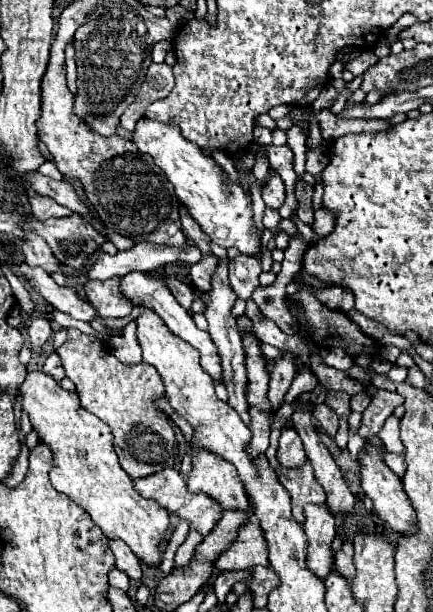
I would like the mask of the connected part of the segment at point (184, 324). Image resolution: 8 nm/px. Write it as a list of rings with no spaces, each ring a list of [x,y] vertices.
[[[133,271],[131,275],[123,275],[123,277],[121,277],[121,281],[119,281],[119,291],[121,291],[123,295],[127,295],[129,301],[133,301],[133,303],[137,303],[137,305],[143,303],[143,305],[151,307],[153,311],[157,311],[157,313],[161,315],[161,319],[167,323],[167,327],[169,327],[177,337],[181,337],[183,341],[187,341],[189,345],[193,345],[193,347],[199,351],[203,371],[207,371],[215,381],[221,381],[221,377],[223,377],[223,367],[221,367],[221,363],[219,363],[219,351],[215,351],[213,339],[209,337],[207,331],[197,329],[193,317],[187,313],[187,309],[183,309],[183,307],[179,305],[179,301],[173,297],[171,289],[167,287],[167,283],[165,283],[159,275],[155,275],[155,273],[149,275],[149,273],[141,273],[141,271],[137,273],[137,271]]]

